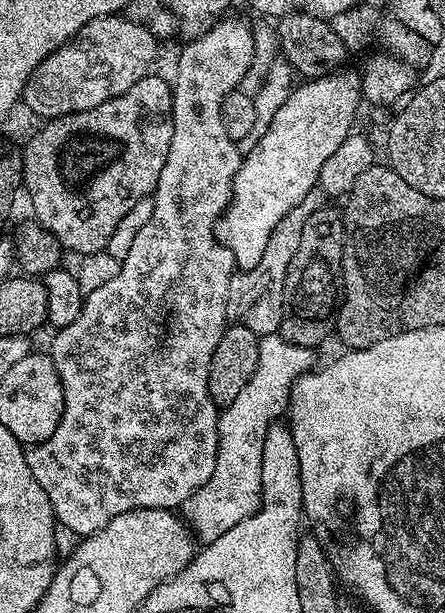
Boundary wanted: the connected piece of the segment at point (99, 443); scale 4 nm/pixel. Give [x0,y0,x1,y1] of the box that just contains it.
[27,16,254,536]

